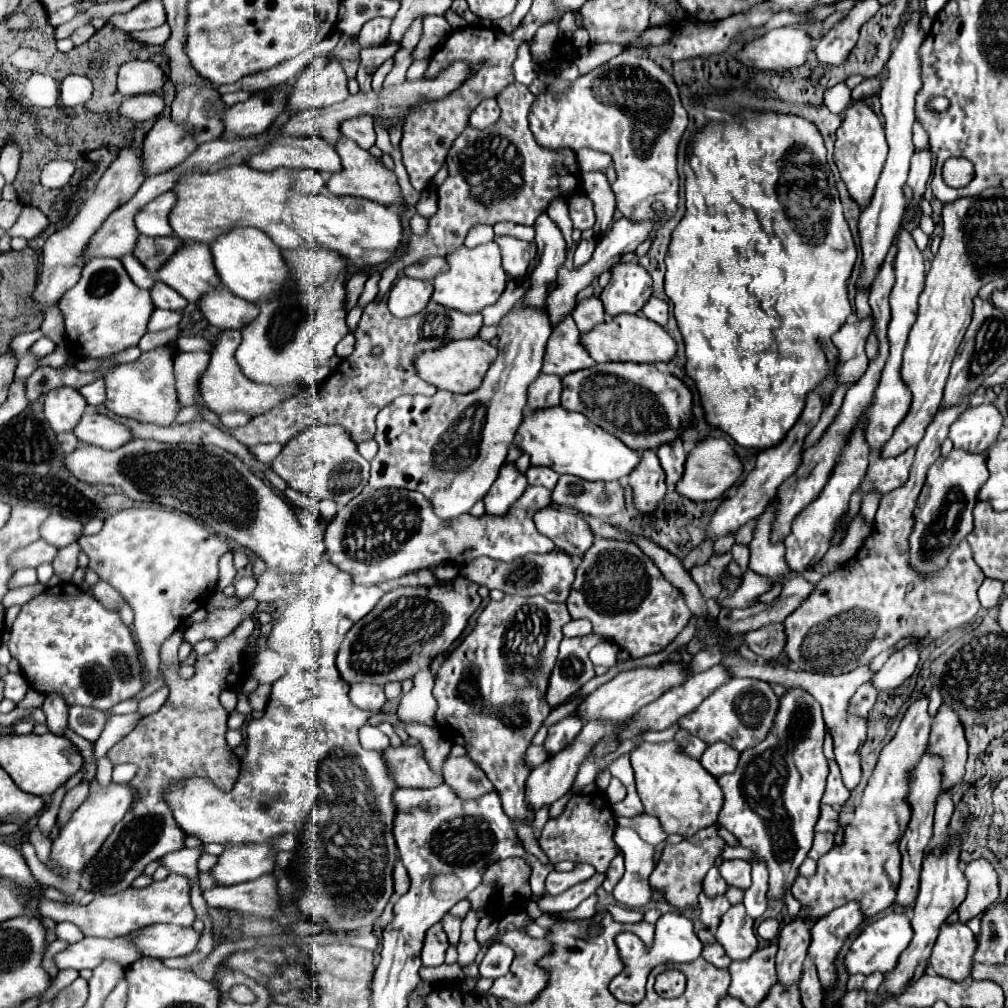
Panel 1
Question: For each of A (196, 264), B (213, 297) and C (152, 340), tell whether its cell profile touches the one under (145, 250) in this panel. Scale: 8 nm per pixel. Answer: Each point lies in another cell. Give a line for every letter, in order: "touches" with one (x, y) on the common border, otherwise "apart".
A: touches (169, 259)
B: apart
C: apart

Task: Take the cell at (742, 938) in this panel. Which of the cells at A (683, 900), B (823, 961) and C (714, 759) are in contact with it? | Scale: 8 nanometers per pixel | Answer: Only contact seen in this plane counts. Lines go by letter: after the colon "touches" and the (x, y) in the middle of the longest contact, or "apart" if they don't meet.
A: apart
B: apart
C: apart

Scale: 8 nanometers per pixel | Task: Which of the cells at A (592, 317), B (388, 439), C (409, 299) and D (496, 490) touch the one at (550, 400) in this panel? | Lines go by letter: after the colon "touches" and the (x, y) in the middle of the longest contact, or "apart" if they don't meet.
A: apart
B: touches (527, 390)
C: apart
D: apart

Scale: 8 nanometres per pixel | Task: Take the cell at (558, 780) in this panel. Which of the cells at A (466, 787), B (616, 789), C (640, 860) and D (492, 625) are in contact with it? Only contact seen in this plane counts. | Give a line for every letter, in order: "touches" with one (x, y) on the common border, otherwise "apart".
A: apart
B: apart
C: apart
D: touches (524, 794)

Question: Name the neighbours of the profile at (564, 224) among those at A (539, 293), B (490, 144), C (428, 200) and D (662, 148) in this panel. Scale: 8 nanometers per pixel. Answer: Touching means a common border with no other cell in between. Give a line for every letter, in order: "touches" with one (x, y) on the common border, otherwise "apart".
A: touches (559, 229)
B: touches (568, 209)
C: apart
D: apart

